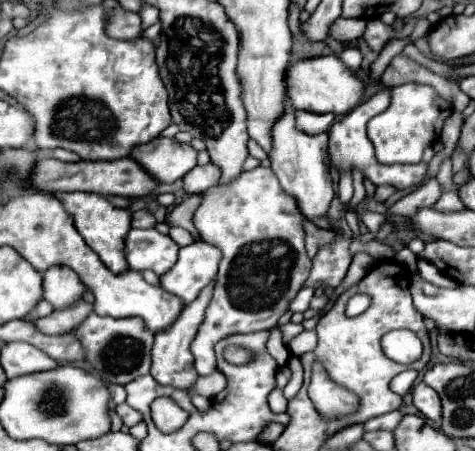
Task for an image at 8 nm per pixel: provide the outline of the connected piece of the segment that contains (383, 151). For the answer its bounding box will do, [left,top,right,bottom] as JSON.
[368,84,452,164]

